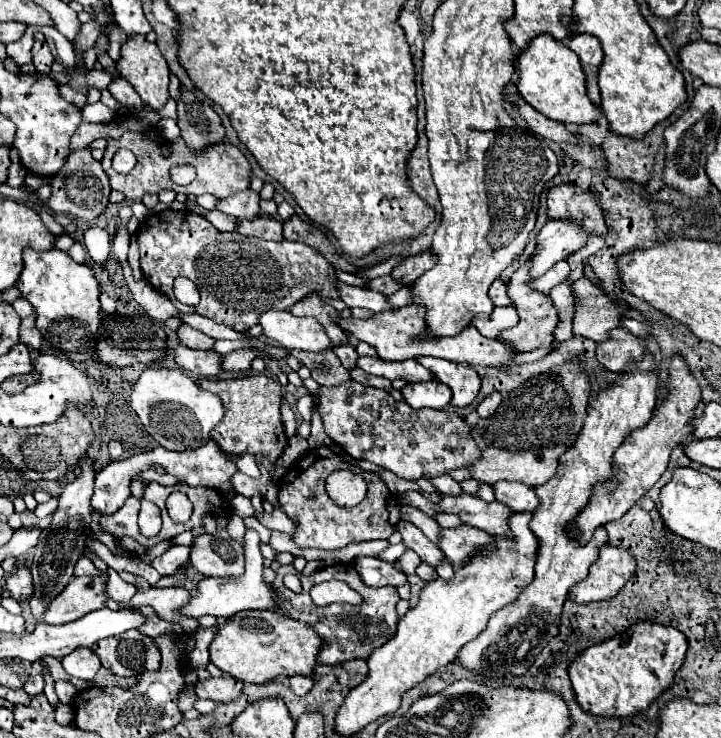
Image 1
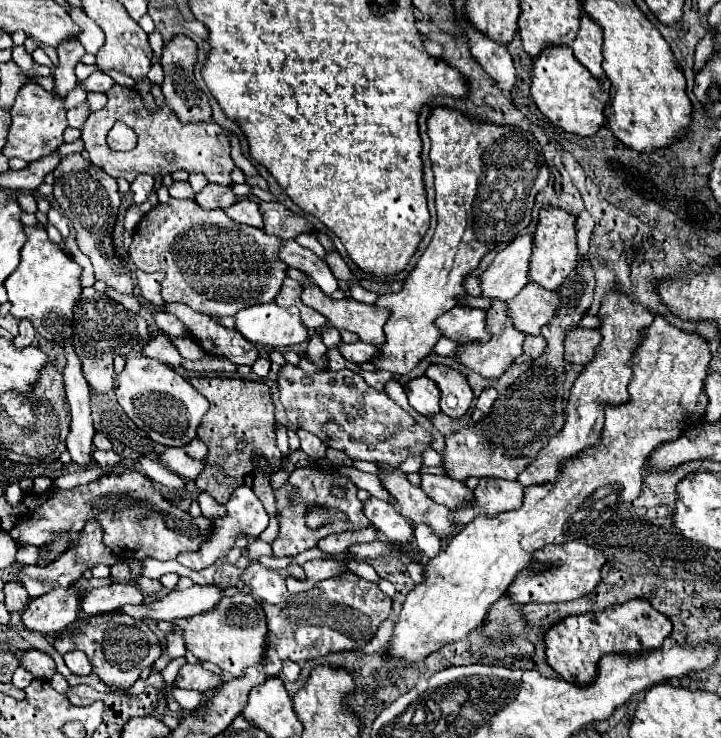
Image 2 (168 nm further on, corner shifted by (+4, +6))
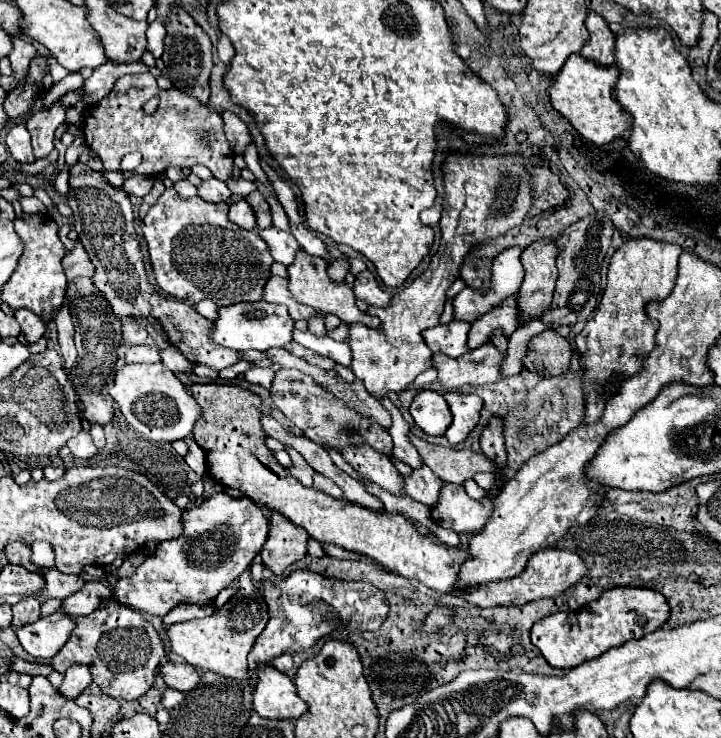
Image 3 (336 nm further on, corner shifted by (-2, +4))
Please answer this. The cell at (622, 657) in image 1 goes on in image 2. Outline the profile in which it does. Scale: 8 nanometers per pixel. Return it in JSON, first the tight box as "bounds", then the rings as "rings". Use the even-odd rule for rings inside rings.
{"bounds":[544,598,672,686],"rings":[[[634,598],[616,608],[606,608],[602,612],[586,612],[566,616],[552,628],[544,632],[546,660],[548,664],[568,682],[580,686],[590,684],[598,670],[598,660],[608,652],[638,654],[646,650],[656,650],[662,646],[664,638],[670,636],[672,622],[668,616],[660,614],[650,606],[648,600]]]}

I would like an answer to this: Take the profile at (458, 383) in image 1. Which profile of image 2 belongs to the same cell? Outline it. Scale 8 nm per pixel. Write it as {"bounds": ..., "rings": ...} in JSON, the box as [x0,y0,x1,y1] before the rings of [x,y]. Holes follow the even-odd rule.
{"bounds":[426,364,472,418],"rings":[[[432,364],[426,370],[426,376],[440,388],[442,412],[450,418],[462,418],[472,404],[472,388],[468,386],[466,378],[458,370],[440,364]]]}

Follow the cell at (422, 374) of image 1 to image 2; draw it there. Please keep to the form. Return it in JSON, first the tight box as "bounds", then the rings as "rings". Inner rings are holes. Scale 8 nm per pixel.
{"bounds":[338,342,378,364],"rings":[[[340,342],[340,344],[338,344],[338,350],[340,350],[340,354],[342,354],[348,362],[354,362],[354,364],[370,362],[370,358],[378,354],[378,348],[372,346],[372,344],[366,344],[366,342],[354,342],[354,344]]]}

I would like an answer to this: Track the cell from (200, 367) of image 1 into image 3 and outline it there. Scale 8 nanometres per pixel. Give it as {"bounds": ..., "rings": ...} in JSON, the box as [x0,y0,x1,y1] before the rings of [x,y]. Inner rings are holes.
{"bounds":[126,344,160,362],"rings":[[[140,344],[134,348],[128,348],[126,362],[160,362],[160,348],[156,344]]]}

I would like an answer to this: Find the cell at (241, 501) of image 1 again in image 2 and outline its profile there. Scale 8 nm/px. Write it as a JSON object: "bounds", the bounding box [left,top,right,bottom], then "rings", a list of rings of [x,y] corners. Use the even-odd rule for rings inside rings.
{"bounds":[176,486,268,570],"rings":[[[248,486],[236,488],[234,494],[230,496],[230,500],[224,504],[224,508],[226,508],[226,516],[212,520],[214,532],[210,532],[210,536],[206,536],[206,542],[200,544],[198,552],[182,552],[182,556],[176,558],[180,564],[188,566],[192,570],[202,570],[202,568],[214,564],[216,560],[226,558],[228,552],[232,550],[234,542],[238,540],[238,536],[258,538],[266,530],[266,526],[268,526],[268,514],[266,514],[262,502],[256,498],[256,494],[252,492],[252,488],[248,488]]]}

